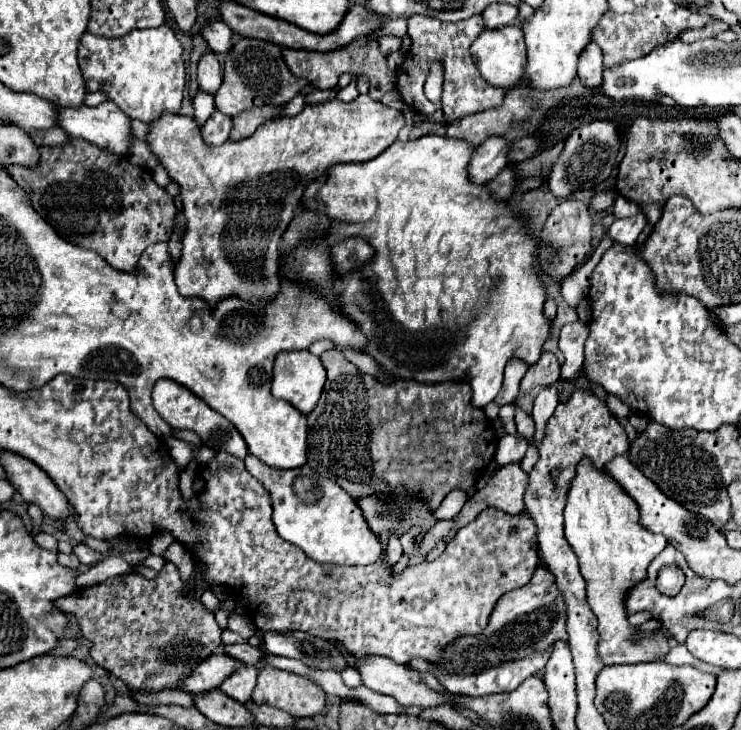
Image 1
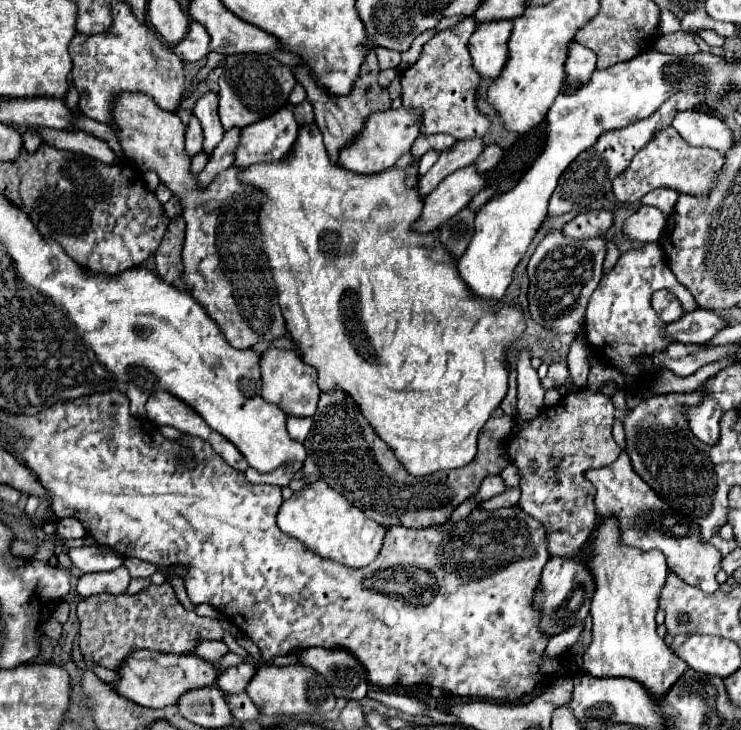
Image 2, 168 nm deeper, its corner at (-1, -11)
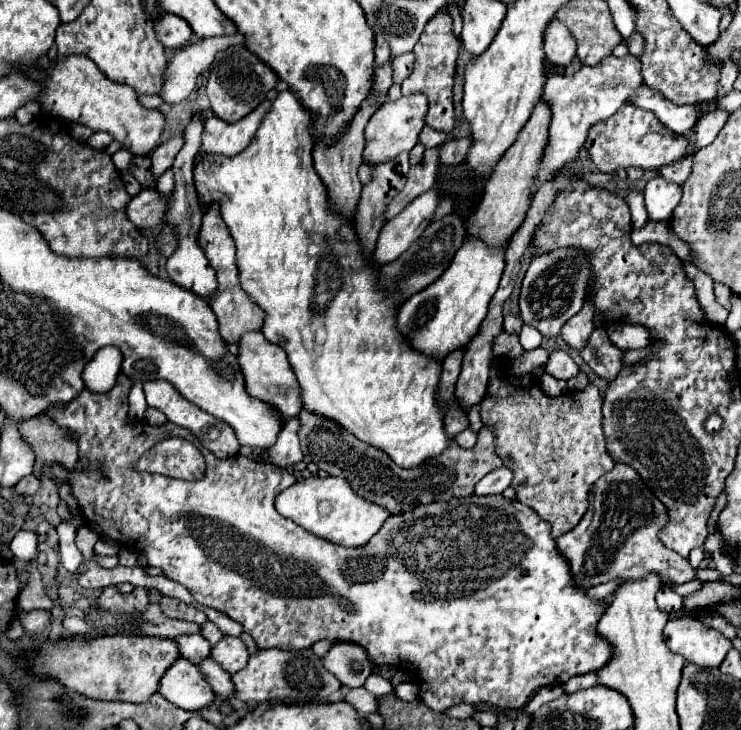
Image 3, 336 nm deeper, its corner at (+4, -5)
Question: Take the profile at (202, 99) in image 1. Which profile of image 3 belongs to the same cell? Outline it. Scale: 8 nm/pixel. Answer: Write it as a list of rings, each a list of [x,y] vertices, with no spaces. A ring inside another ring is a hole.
[[[173,137],[167,143],[159,145],[153,153],[151,153],[151,175],[157,179],[159,175],[163,175],[167,169],[171,169],[179,149],[183,147],[183,139],[181,137]]]

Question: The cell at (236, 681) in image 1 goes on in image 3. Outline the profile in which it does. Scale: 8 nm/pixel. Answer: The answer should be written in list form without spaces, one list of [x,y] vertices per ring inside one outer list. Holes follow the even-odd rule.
[[[223,637],[217,645],[211,647],[211,657],[223,665],[227,673],[237,673],[247,665],[249,653],[241,637]]]

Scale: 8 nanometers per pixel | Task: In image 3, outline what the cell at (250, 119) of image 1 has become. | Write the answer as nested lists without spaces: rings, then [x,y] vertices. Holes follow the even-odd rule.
[[[143,189],[129,201],[125,213],[135,227],[153,227],[163,223],[163,209],[167,207],[167,201],[169,199],[159,199],[157,191]]]

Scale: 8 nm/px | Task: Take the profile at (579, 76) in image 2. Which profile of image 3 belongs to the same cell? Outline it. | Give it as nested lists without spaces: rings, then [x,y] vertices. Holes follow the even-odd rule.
[[[553,19],[547,23],[545,33],[543,33],[543,51],[547,55],[547,59],[555,65],[567,67],[573,57],[575,57],[575,39],[571,37],[569,29]]]

